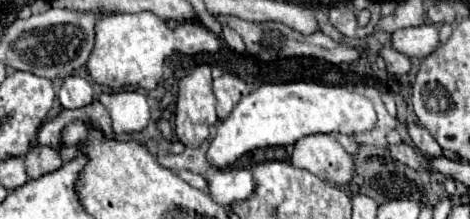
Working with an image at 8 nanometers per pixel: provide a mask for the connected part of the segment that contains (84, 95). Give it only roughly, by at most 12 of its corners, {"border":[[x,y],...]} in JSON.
{"border":[[65,77],[59,101],[65,109],[79,109],[93,101],[87,79]]}

